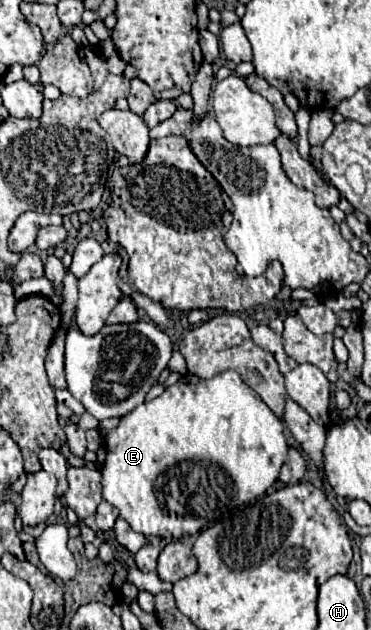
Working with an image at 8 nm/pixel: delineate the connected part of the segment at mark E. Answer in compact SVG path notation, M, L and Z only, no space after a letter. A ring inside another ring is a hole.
M234 370L202 380L194 374L182 376L152 402L140 404L126 414L118 428L106 434L106 460L102 466L102 498L118 508L132 530L158 536L164 542L194 536L214 524L226 510L248 504L262 496L288 460L288 442L282 420L244 384Z

